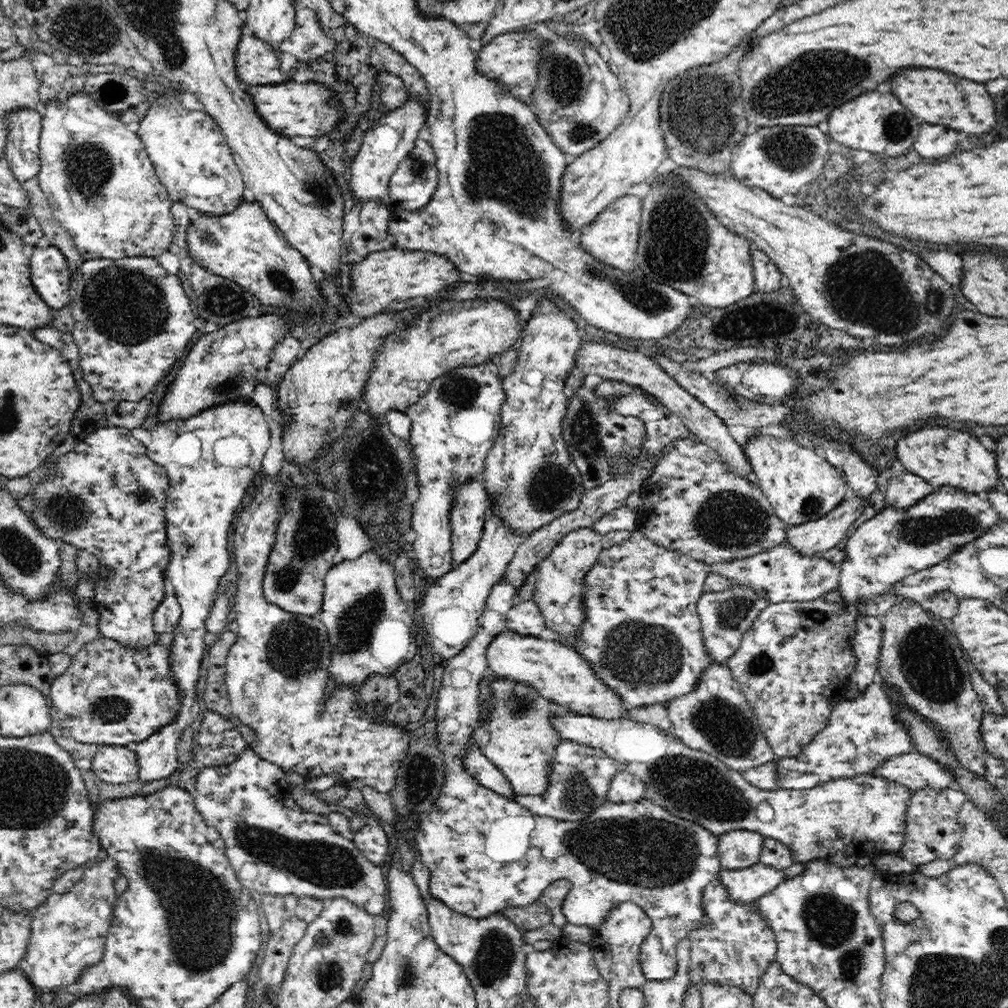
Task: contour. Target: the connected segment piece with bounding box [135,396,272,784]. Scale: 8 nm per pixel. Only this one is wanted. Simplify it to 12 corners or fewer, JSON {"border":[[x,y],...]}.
{"border":[[245,396],[160,420],[167,578],[183,610],[182,714],[136,745],[136,781],[170,780],[230,568],[228,531],[272,440]]}

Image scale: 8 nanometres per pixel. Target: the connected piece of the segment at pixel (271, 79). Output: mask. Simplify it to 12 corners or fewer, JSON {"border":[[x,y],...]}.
{"border":[[244,34],[237,73],[248,88],[284,84],[302,74],[282,70],[278,50]]}

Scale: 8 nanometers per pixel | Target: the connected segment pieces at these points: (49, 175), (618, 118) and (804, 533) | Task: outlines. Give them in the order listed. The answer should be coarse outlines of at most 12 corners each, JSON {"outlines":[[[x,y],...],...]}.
{"outlines":[[[80,93],[37,182],[84,260],[156,258],[173,203],[137,133]],[[587,39],[537,44],[529,105],[564,154],[580,156],[630,101]],[[848,496],[824,518],[785,529],[807,557],[838,546],[864,510]]]}

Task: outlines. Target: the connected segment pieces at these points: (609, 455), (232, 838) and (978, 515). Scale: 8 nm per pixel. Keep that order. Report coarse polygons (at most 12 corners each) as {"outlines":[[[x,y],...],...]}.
{"outlines":[[[581,383],[561,433],[588,491],[647,450],[639,416]],[[248,748],[195,807],[241,883],[385,915],[382,866]],[[948,485],[885,507],[845,546],[839,594],[884,594],[997,522]]]}

